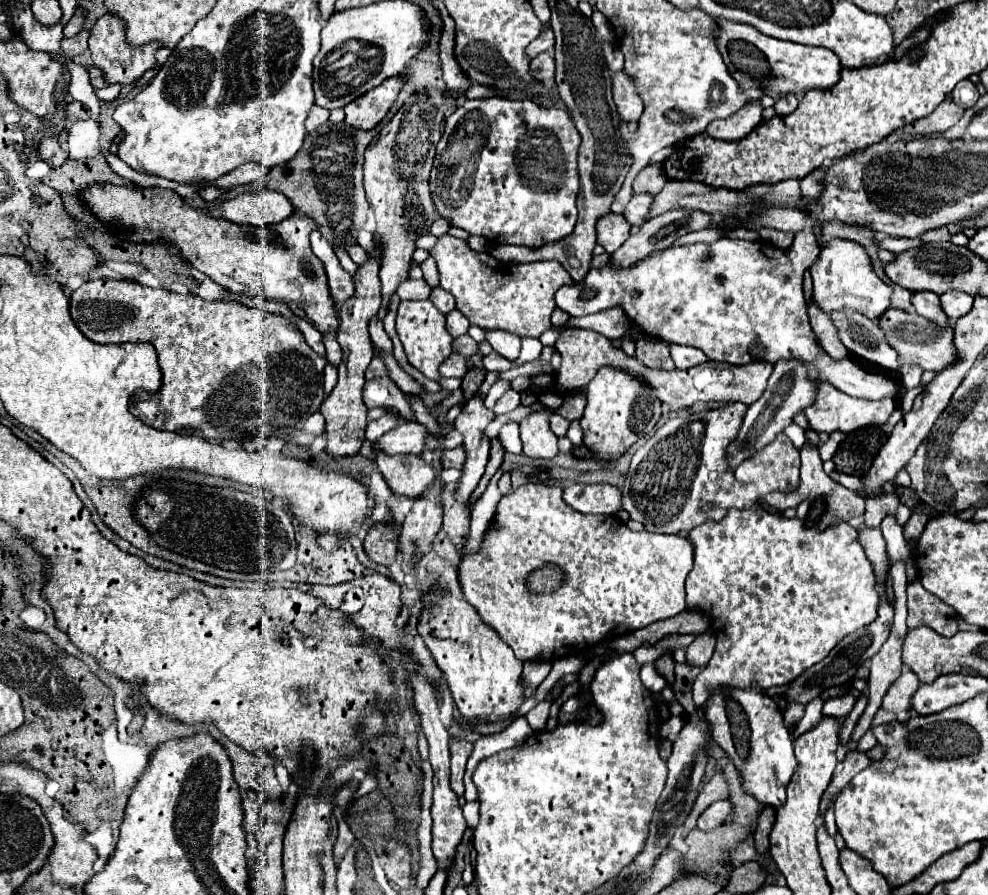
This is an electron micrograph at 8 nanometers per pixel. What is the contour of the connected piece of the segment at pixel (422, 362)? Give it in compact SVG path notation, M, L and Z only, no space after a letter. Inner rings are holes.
M401 300L399 310L397 310L397 334L403 342L407 360L411 366L415 366L419 372L423 372L427 378L439 382L439 364L449 358L451 354L451 336L445 330L445 314L441 314L431 300Z

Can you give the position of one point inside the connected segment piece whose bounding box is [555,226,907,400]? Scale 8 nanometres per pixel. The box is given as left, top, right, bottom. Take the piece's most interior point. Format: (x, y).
(738, 301)

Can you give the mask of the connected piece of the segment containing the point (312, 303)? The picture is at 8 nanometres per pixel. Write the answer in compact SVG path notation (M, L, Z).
M109 182L87 186L83 200L99 220L103 220L107 226L113 226L127 240L153 242L161 238L165 242L171 242L181 250L183 258L193 268L235 294L245 294L249 298L267 298L285 306L297 304L313 322L313 326L323 334L327 352L341 352L337 344L337 330L341 324L337 306L329 292L325 266L311 252L309 244L309 234L311 230L315 230L311 218L293 214L285 222L273 224L271 232L271 226L241 226L229 220L215 220L207 214L195 212L193 208L183 206L181 196L175 190L129 190L127 186Z

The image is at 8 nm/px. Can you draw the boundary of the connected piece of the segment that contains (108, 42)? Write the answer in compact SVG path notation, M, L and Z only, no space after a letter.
M105 14L103 18L99 18L97 24L91 30L91 36L89 36L89 50L91 50L93 64L103 70L105 80L109 84L115 84L115 82L133 84L145 70L155 66L157 48L159 48L157 42L151 42L147 46L141 46L141 48L129 48L127 42L125 42L123 24L117 18L113 18L113 14Z

